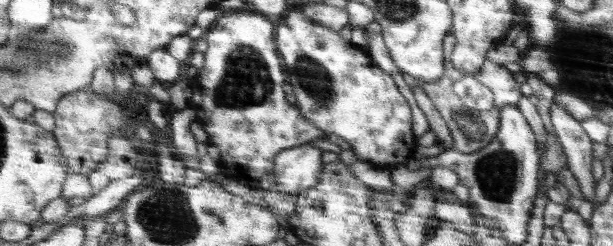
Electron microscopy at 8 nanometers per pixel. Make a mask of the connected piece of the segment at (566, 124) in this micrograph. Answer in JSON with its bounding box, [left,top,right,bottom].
[550,104,597,208]

